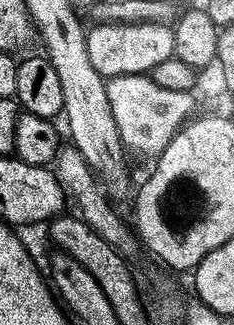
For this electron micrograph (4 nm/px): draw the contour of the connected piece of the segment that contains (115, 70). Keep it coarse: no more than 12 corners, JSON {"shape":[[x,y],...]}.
{"shape":[[100,23],[90,63],[106,79],[174,56],[171,24]]}

